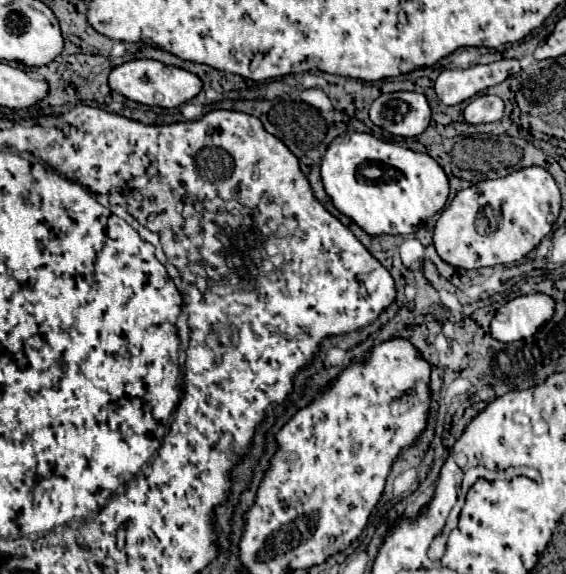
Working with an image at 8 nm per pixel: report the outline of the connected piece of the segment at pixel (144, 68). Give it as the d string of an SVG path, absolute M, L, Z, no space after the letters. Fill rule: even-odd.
M132 60L116 66L110 72L110 88L126 96L128 100L134 100L146 106L178 108L180 104L192 100L202 90L202 80L192 72L186 72L176 66L166 66L158 60Z

